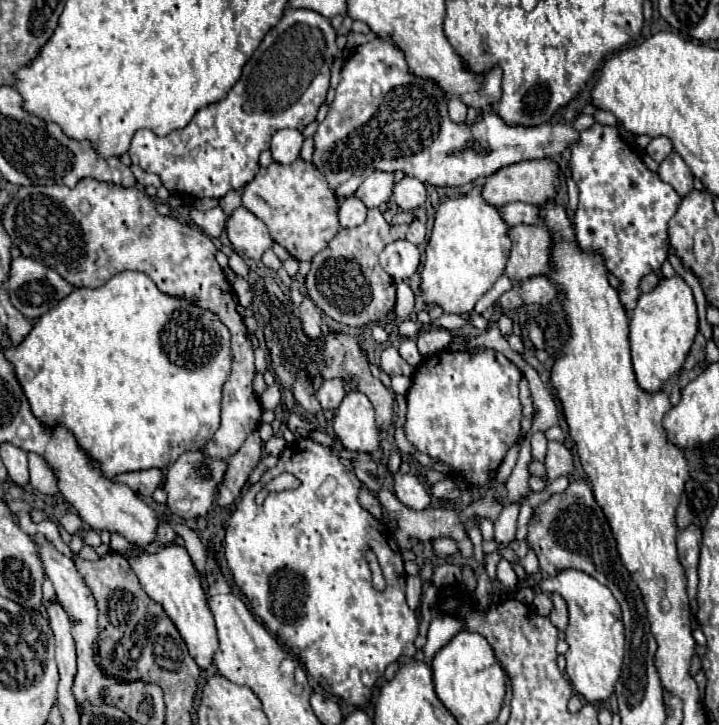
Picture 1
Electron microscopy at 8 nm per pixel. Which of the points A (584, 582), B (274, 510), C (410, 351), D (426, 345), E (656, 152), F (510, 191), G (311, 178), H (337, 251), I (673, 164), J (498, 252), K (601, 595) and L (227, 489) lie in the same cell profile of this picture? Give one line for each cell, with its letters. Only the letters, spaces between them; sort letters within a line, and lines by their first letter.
A K
B
C
D
E
F
G
H
I
J
L

